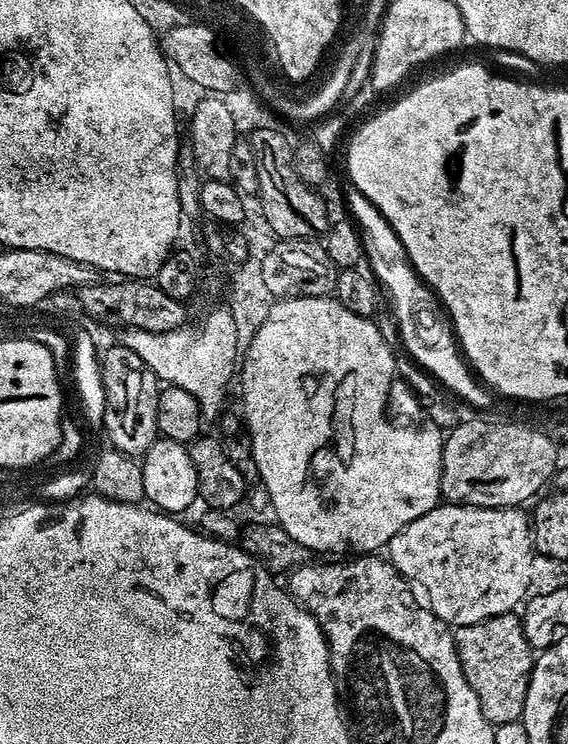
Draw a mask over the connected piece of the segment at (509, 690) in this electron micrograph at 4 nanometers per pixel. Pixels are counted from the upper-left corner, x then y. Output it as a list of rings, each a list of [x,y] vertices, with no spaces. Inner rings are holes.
[[[515,611],[503,612],[494,618],[456,628],[456,653],[470,690],[478,694],[478,706],[493,726],[514,722],[524,715],[526,690],[530,686],[534,649],[526,642],[520,616]]]

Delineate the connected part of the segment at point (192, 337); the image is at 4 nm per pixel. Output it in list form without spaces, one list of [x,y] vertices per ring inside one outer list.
[[[188,326],[176,328],[173,332],[120,328],[118,334],[119,343],[134,350],[134,354],[138,354],[138,358],[142,358],[142,362],[146,362],[149,370],[156,375],[157,381],[194,394],[200,413],[206,418],[219,417],[225,407],[228,383],[234,380],[234,373],[228,369],[228,352],[212,352],[212,346],[208,346],[208,342]]]

